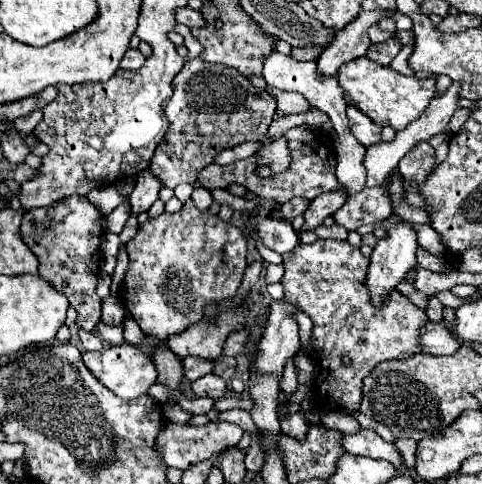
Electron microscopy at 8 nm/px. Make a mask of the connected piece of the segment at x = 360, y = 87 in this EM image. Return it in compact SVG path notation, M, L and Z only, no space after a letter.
M366 56L344 64L342 70L338 70L338 80L344 88L344 100L348 106L362 110L376 124L392 126L394 130L404 130L412 120L420 118L422 110L430 104L436 86L434 78L418 80L414 76L402 76L390 66L380 66Z

